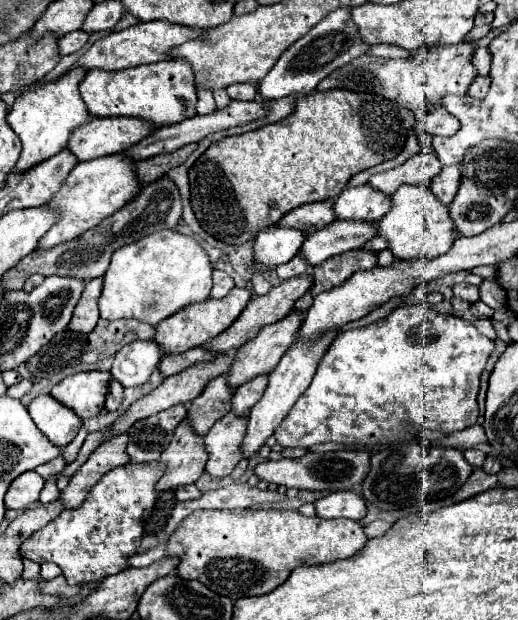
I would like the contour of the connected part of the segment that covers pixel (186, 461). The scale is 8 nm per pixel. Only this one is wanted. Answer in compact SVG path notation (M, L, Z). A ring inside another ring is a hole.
M182 420L180 426L174 430L168 448L154 462L164 466L164 474L158 480L156 490L166 492L178 486L194 484L202 476L206 460L208 456L204 456L202 438L192 432L186 420Z

